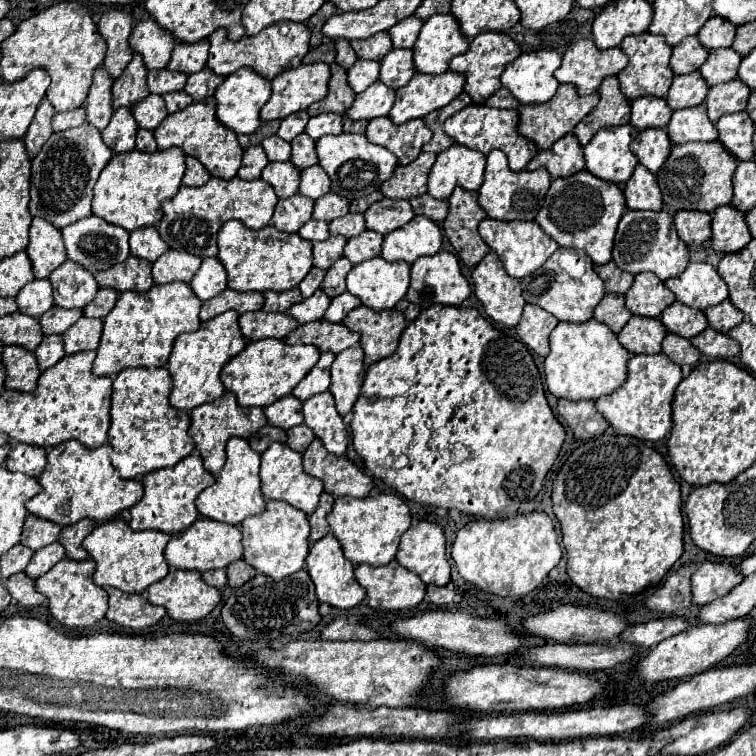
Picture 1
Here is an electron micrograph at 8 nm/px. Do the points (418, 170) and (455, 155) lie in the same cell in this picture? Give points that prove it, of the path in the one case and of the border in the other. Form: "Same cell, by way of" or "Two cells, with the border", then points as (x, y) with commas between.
Two cells, with the border (427, 193), (427, 181), (429, 178), (428, 174), (430, 173), (430, 168), (432, 168), (432, 164), (434, 164), (434, 162), (436, 161), (437, 155)

